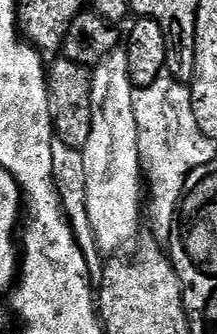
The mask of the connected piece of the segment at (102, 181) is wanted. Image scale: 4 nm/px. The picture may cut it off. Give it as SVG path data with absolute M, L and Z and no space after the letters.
M127 50L112 51L92 71L92 124L90 141L82 148L86 161L86 209L90 209L90 229L94 229L101 253L116 253L140 231L142 219L142 164L138 147L138 125L135 124L134 88L130 77Z

